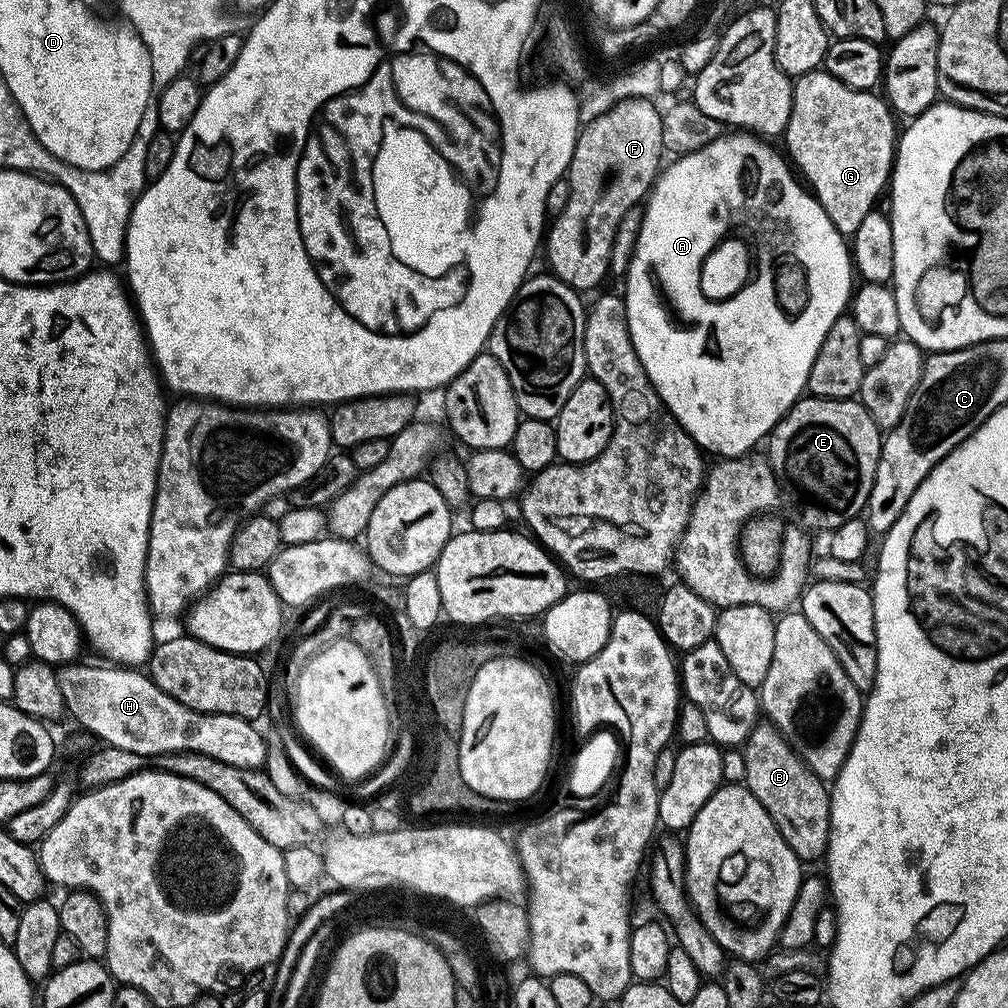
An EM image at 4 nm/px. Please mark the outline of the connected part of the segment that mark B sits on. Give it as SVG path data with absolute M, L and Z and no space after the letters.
M767 722L757 723L742 745L745 758L743 783L762 802L766 814L778 826L778 834L794 850L800 861L816 860L828 850L830 834L830 788L825 781L813 774L803 758L784 741L784 735Z

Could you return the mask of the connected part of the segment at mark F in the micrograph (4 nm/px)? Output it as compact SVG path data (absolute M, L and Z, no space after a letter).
M642 98L618 102L606 110L606 114L598 114L594 122L583 125L576 137L574 154L566 173L570 198L566 202L566 210L562 210L562 214L551 221L542 244L543 251L548 251L551 275L570 288L596 288L603 282L604 276L609 275L610 246L614 246L618 222L622 222L622 214L626 214L626 210L637 207L647 197L661 171L660 156L665 155L662 142L663 118L661 109L656 109L652 103L651 99Z

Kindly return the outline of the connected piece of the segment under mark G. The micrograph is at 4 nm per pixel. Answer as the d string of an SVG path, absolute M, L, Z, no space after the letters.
M823 70L795 77L792 86L790 122L782 137L783 143L788 143L787 155L790 160L792 155L791 163L798 172L800 167L799 175L810 185L816 199L826 210L830 222L834 222L834 226L845 238L853 236L862 218L866 218L866 214L870 214L877 207L876 199L883 188L885 191L894 167L898 127L896 128L895 122L892 121L894 113L887 99L883 95L875 96L876 94L872 90L863 92L846 86Z

